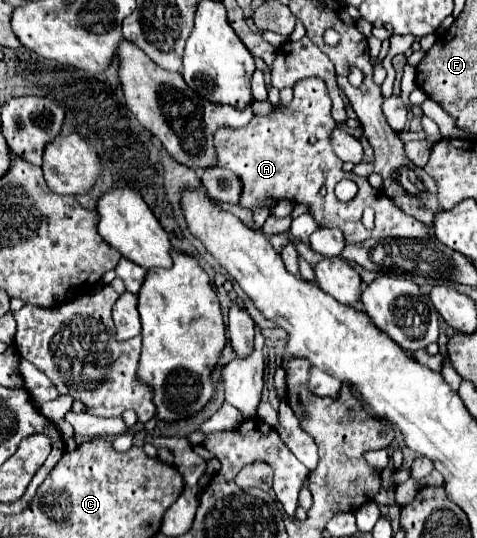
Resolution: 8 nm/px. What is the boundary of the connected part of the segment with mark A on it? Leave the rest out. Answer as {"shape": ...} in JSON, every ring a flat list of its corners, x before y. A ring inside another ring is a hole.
{"shape":[[308,77,302,79,294,85,294,101,286,107,274,107,270,117,262,117,262,115,254,115,252,121,242,127,242,129,220,129,214,137,216,141,216,153,218,153,218,167,226,167,230,171,234,171,244,185,242,197,240,197,240,205,248,207,248,209,256,209,258,205,270,207,272,201,294,201,294,203,306,203,310,205,310,215,316,219,316,223,320,227,338,227,342,229,342,233,346,233,346,243,360,243,366,241,370,237,374,239,384,239,384,237,430,237,430,229,426,225,422,225,420,221,416,221,414,217,402,213,402,209,394,207,392,201,382,195,380,191,376,191,366,177,356,177,354,173,344,173,342,171,342,161,338,161,338,157,332,151,330,145,330,135,336,127,336,121,330,115,332,109,332,99,328,95,328,89,324,85,322,79,318,77],[342,179,350,179,358,185,358,193,354,199,350,199,348,203,340,203,334,195,334,185],[326,187,326,195,320,195,320,189],[366,207,372,207,376,213,374,219,374,227,368,231,362,225,362,211]]}

